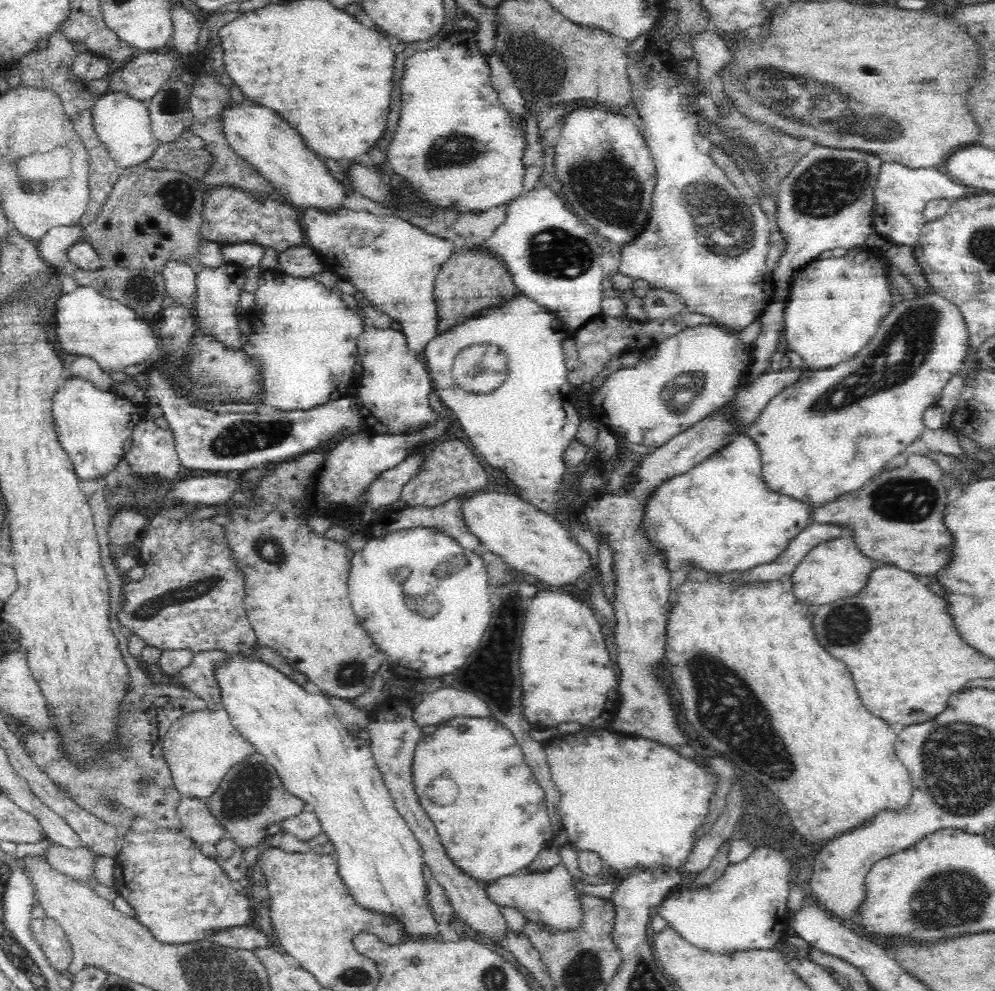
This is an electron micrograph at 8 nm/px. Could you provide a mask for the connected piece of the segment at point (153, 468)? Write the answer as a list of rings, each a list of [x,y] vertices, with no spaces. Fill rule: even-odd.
[[[146,419],[134,428],[132,438],[133,443],[127,453],[127,461],[136,472],[139,472],[145,478],[155,476],[157,480],[161,478],[161,480],[168,482],[178,478],[182,463],[175,447],[172,431],[162,429],[154,420]]]

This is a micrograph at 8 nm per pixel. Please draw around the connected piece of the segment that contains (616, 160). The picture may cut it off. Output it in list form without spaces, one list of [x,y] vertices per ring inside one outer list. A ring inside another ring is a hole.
[[[591,104],[572,110],[558,123],[561,135],[552,151],[554,174],[561,186],[559,195],[577,217],[597,230],[601,240],[608,243],[614,241],[620,247],[632,242],[648,222],[656,184],[655,162],[639,127],[628,116],[614,113],[614,109]]]

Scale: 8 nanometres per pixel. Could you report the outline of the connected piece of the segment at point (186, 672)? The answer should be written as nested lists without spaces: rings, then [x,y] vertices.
[[[217,650],[196,653],[188,666],[177,672],[178,682],[184,684],[184,689],[200,695],[208,703],[221,702],[220,687],[214,676],[214,664],[222,657],[222,652]]]

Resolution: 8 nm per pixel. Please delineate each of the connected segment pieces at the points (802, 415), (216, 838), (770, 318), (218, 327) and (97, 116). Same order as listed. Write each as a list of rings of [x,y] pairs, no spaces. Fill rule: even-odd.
[[[926,292],[920,298],[912,298],[912,300],[902,300],[898,304],[892,305],[892,312],[884,318],[880,332],[876,332],[876,336],[872,336],[870,344],[864,346],[864,350],[860,350],[855,357],[846,360],[840,364],[836,364],[831,369],[812,370],[805,368],[800,378],[788,388],[785,388],[776,398],[770,400],[767,408],[752,424],[742,429],[741,433],[753,438],[756,441],[757,447],[760,449],[763,464],[763,477],[769,487],[779,492],[786,494],[806,502],[812,507],[834,502],[842,495],[846,495],[854,490],[859,491],[868,480],[872,480],[874,476],[879,476],[884,472],[886,462],[892,460],[894,456],[902,454],[916,438],[921,438],[926,430],[924,424],[924,412],[932,406],[938,406],[941,398],[942,390],[946,388],[949,380],[952,380],[956,375],[964,374],[964,358],[968,354],[968,330],[966,330],[966,322],[962,318],[962,312],[956,308],[956,304],[952,304],[950,300],[944,300],[942,296],[938,296],[936,292]]]
[[[196,797],[180,799],[177,814],[184,835],[197,844],[215,844],[226,837],[224,825],[220,824],[208,806],[210,798],[200,800]]]
[[[816,145],[793,165],[781,182],[776,224],[786,239],[787,249],[773,273],[771,304],[760,317],[762,331],[753,342],[753,363],[744,385],[770,366],[770,356],[776,352],[778,340],[783,336],[784,306],[788,304],[796,270],[818,258],[824,250],[860,247],[875,231],[875,184],[883,164],[882,159],[872,152]]]
[[[225,263],[219,268],[204,268],[197,274],[197,304],[201,324],[212,333],[218,341],[230,349],[243,347],[238,317],[241,311],[241,294],[244,291],[247,276],[246,269],[233,263]]]
[[[108,90],[99,96],[90,111],[100,142],[122,169],[147,162],[163,144],[154,136],[147,101],[136,100],[127,92]]]

